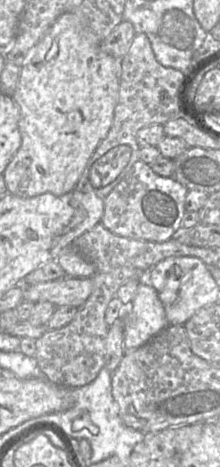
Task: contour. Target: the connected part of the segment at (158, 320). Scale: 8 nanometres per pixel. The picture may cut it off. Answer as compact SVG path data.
M145 281L120 318L124 321L125 351L144 345L169 325L157 291Z

